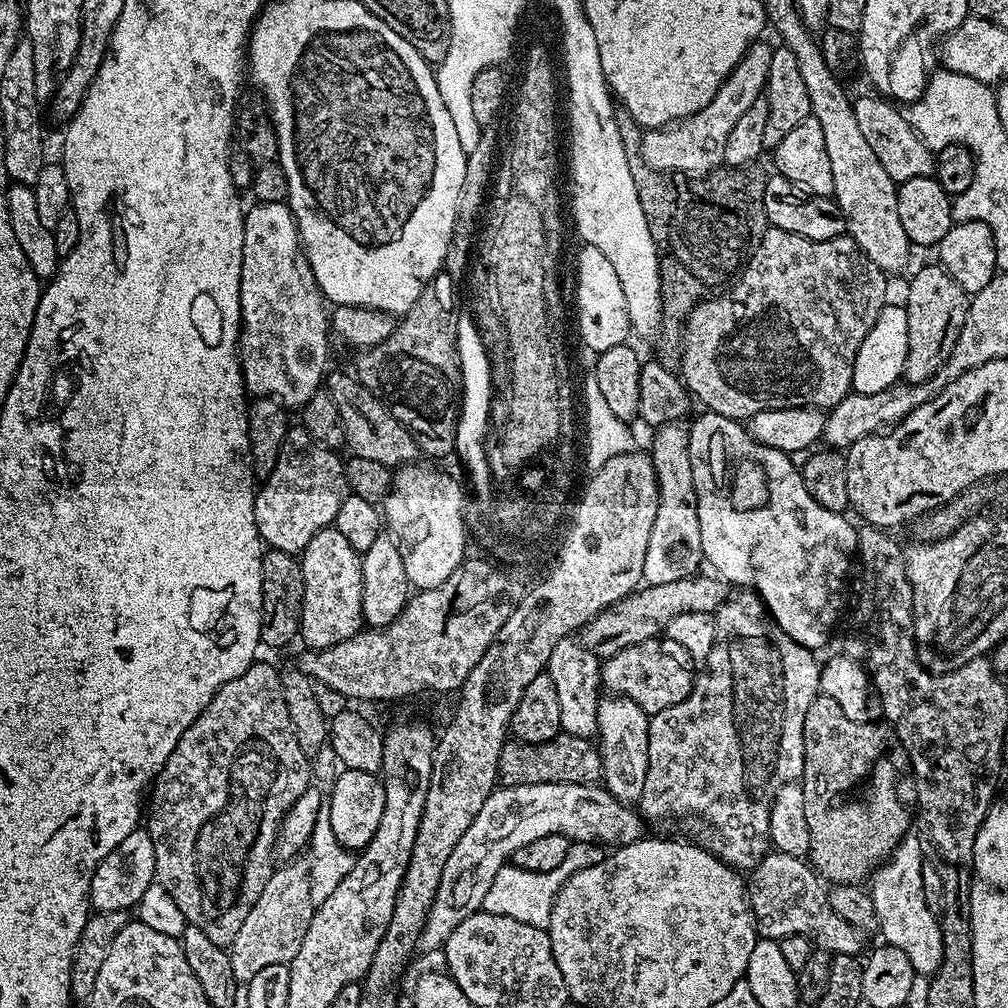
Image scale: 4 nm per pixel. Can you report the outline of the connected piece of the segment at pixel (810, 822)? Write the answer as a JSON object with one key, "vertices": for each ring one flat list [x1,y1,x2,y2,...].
{"vertices":[[888,762,878,764,872,780,872,788,858,800,858,804,848,804,832,810,806,810,806,826,810,826,810,846,807,859,821,881,829,885,861,883,881,862,892,855,901,840,909,835,914,824,914,805,916,802,916,781,911,771,898,776]]}

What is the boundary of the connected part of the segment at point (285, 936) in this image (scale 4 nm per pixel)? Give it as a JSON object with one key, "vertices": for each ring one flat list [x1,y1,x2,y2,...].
{"vertices":[[300,861,285,863,280,866,281,869,279,867,273,871,259,895,258,902,246,916,232,945,229,945,228,953,237,983,248,983,259,970,267,966,288,965,298,954,316,909,310,895,309,865]]}

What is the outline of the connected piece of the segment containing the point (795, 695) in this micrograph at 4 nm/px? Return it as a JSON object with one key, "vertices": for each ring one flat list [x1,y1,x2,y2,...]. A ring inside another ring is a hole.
{"vertices":[[740,594,744,596,733,595,731,598,724,601,719,608,716,609,714,613,714,619,716,622,716,633,714,634,714,646,710,650,710,654,706,657,706,667,712,671,712,678,705,678,703,674,697,675,695,677,694,683,692,685,692,692,687,696,682,702,678,702,674,706,670,706,666,710,661,712,651,713,649,719,649,762,648,769,645,772,644,778,644,789,638,801,639,811,642,813,643,819,645,821,651,822,651,820,664,820,667,816,701,816,708,824,713,824,716,827,716,832,720,835,720,848,718,847,718,855,721,860,726,864,732,865,733,868,737,870,751,870,756,867,756,864,762,857,768,855,770,851,770,837,768,831,770,830,770,814,772,804,775,802,775,796,781,790,782,787,787,784,799,781,804,775,804,723,806,722,806,710,810,710,810,702,814,702,814,698,820,692,820,669,821,665,816,664,813,649,804,648,798,642,794,642,794,638,790,638,790,634,785,632,777,626,775,620,768,615,768,609,765,608,763,602,760,601,760,597,755,594]]}

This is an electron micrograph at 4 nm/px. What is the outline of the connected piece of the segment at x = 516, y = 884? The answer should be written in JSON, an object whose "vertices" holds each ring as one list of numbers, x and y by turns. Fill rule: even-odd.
{"vertices":[[576,842,569,847,566,859,558,866,554,866,554,870,524,872,515,866,506,866,502,870,498,870,494,883,491,884,490,891,484,899,483,911,493,912,506,918,518,918,518,922,526,922,526,926,538,926,547,929,552,907,560,892,560,887,575,872,586,870,586,866,594,866,603,860,605,855,605,849,599,843,581,844]]}

